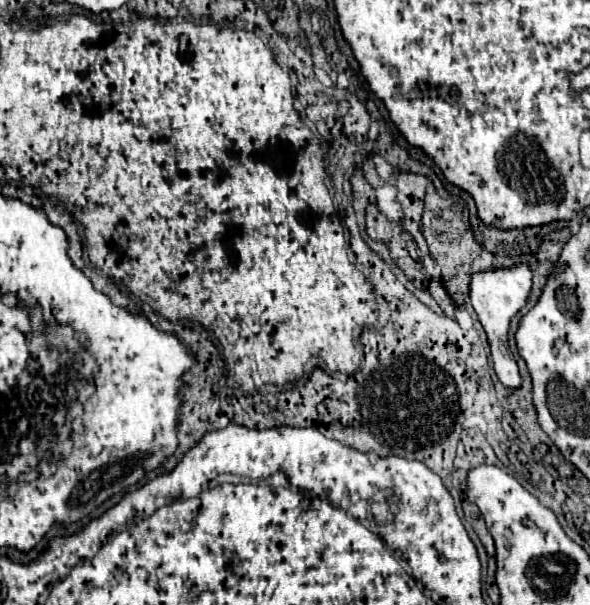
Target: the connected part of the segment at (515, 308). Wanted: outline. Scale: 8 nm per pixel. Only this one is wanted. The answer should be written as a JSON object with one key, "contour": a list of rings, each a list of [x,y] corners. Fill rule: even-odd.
{"contour":[[[521,262],[521,264],[513,264],[509,268],[493,268],[493,270],[475,272],[475,276],[471,276],[469,288],[471,288],[471,292],[469,292],[471,304],[479,316],[479,322],[483,324],[483,330],[485,330],[489,346],[491,346],[491,358],[493,358],[495,374],[503,386],[519,388],[521,376],[517,370],[517,362],[515,362],[515,358],[507,346],[507,332],[509,332],[511,318],[519,312],[519,308],[523,308],[523,304],[529,296],[531,268],[529,268],[529,264]]]}

